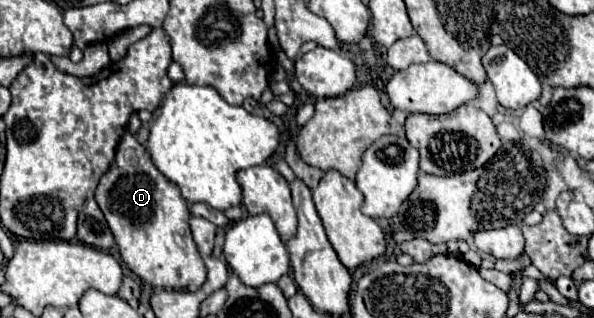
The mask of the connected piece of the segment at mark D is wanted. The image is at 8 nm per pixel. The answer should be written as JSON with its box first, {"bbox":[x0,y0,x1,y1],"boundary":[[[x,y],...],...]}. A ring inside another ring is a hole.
{"bbox":[95,131,207,291],"boundary":[[[129,131],[121,137],[115,159],[95,189],[95,201],[115,235],[123,261],[147,285],[187,291],[203,285],[207,271],[191,237],[187,203],[181,199],[179,187],[165,179],[145,147]]]}

